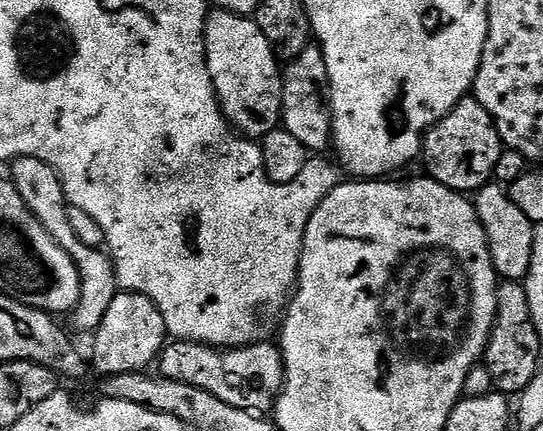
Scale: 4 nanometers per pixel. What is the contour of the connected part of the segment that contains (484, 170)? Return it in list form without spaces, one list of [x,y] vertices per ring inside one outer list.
[[[465,97],[442,121],[438,121],[424,136],[422,160],[428,166],[427,174],[452,191],[475,193],[493,182],[498,157],[506,150],[498,129],[474,97]]]

